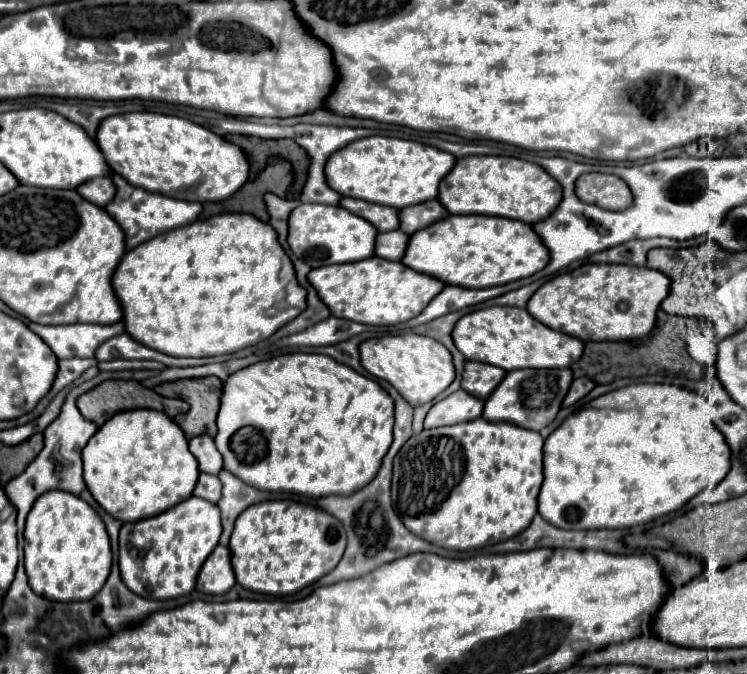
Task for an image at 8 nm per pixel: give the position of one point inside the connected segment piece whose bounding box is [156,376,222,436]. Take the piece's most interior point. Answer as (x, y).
(203, 394)

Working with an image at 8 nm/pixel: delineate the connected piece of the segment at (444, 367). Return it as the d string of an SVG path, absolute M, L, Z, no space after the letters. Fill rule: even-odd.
M412 332L400 336L370 338L360 344L360 358L362 358L362 366L372 376L390 382L402 394L402 398L412 406L432 402L438 394L442 394L452 384L456 376L452 354L446 350L446 346L430 336L420 336Z

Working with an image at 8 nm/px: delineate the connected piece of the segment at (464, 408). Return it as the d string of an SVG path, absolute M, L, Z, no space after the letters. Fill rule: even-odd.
M458 390L450 394L448 398L438 400L430 408L424 420L424 428L438 428L438 426L450 426L450 424L476 420L482 416L482 406L484 402L480 398L470 396L464 390Z

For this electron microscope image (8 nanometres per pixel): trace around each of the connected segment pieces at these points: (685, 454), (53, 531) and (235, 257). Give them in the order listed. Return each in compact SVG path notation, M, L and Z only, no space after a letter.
M630 384L618 390L612 390L592 402L586 404L586 408L582 408L576 414L570 414L546 440L543 445L543 474L542 490L538 494L538 514L546 520L552 522L554 526L560 526L564 530L594 530L594 528L630 528L636 524L644 524L650 522L658 516L670 514L678 508L682 508L690 498L694 498L698 492L706 490L706 488L714 488L716 484L720 484L724 480L724 476L730 470L730 450L728 444L724 442L724 436L720 434L720 430L714 426L714 422L710 420L710 412L706 406L704 396L674 386L674 384Z
M46 492L34 502L26 518L24 540L28 582L36 594L48 600L88 600L104 586L110 574L112 550L104 522L90 504L70 492Z
M250 214L210 216L206 220L196 220L188 226L180 226L176 230L170 230L168 234L160 234L140 246L136 246L134 250L130 250L122 256L118 268L114 270L114 276L112 276L112 288L114 288L114 294L120 300L120 306L124 312L122 322L124 322L126 334L130 334L140 344L144 344L152 350L158 350L162 354L168 354L168 356L196 356L196 358L200 358L200 356L230 354L230 352L248 348L248 346L258 344L258 342L266 340L268 336L272 336L278 328L288 324L292 318L296 318L306 308L306 290L298 284L296 274L294 274L294 266L292 266L290 258L286 256L286 252L282 250L282 246L278 244L274 228L266 222L260 222L258 218L254 218Z

